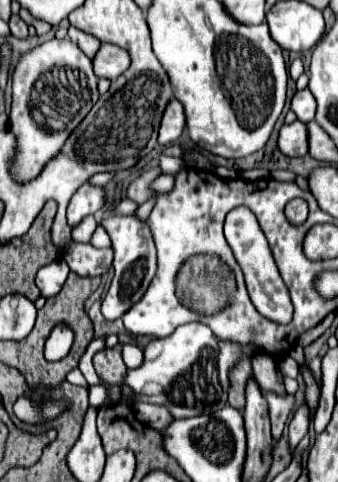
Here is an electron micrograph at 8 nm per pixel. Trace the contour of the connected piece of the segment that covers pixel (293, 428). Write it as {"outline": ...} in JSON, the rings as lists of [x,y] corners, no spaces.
{"outline":[[[301,402],[289,422],[289,444],[291,444],[291,450],[299,444],[299,440],[307,434],[309,430],[309,406],[307,402]]]}

